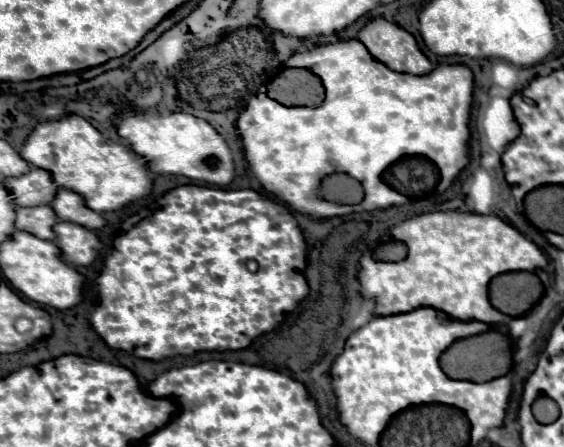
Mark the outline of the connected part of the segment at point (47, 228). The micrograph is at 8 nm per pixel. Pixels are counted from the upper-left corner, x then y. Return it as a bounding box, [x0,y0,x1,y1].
[16,205,56,239]

